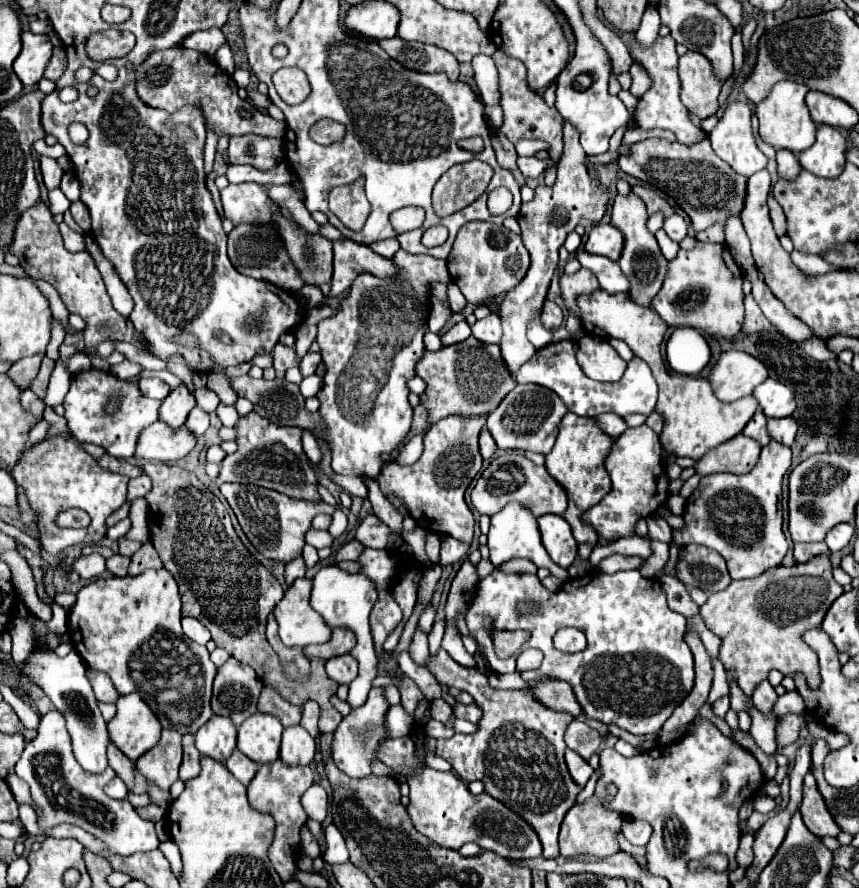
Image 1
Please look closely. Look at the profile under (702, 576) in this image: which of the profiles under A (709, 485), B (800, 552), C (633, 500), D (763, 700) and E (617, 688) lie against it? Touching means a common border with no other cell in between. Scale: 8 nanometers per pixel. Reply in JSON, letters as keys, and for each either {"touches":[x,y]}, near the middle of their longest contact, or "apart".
{"A":{"touches":[713,550]},"B":"apart","C":"apart","D":"apart","E":"apart"}

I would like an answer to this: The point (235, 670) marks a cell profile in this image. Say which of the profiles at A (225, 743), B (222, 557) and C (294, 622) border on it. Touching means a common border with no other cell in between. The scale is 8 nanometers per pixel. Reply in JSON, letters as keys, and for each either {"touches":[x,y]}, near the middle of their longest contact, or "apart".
{"A":{"touches":[226,717]},"B":{"touches":[249,666]},"C":"apart"}

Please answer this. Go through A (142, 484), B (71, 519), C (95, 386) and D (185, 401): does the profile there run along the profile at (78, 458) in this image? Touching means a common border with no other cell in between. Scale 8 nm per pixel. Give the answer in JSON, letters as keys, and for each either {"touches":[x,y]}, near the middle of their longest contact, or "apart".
{"A":{"touches":[126,489]},"B":{"touches":[73,528]},"C":{"touches":[76,438]},"D":"apart"}

